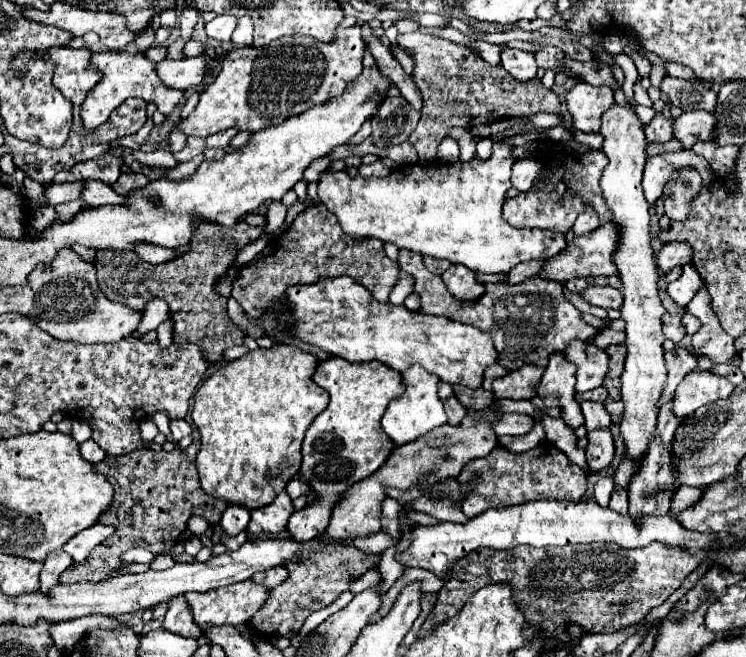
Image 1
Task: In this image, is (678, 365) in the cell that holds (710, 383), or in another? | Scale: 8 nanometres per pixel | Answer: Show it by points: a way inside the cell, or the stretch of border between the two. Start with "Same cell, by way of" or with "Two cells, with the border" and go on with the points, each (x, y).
Two cells, with the border (673, 400), (676, 388), (679, 386), (679, 383), (681, 383), (681, 381), (683, 380), (683, 377), (687, 373), (690, 373), (693, 369), (696, 369)

